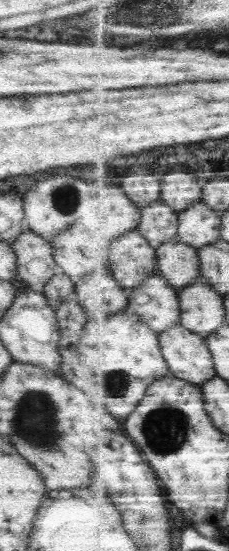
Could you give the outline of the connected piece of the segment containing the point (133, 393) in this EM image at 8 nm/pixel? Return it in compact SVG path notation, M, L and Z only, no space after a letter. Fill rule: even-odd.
M129 308L113 317L89 318L83 326L77 349L79 361L85 369L91 371L93 377L99 377L99 383L94 386L95 391L91 393L88 390L87 397L93 401L93 405L99 405L99 409L105 409L107 405L107 409L119 419L128 420L147 397L149 388L171 374L160 334ZM105 383L109 383L107 393L103 391Z

